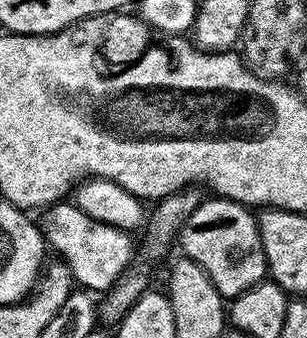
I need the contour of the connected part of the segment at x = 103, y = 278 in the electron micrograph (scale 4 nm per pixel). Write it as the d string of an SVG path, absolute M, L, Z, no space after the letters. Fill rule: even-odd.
M68 200L53 203L44 213L42 233L47 245L59 253L57 255L68 265L73 279L83 289L101 292L123 279L124 270L134 261L134 238L132 242L133 235L129 231L92 219Z

